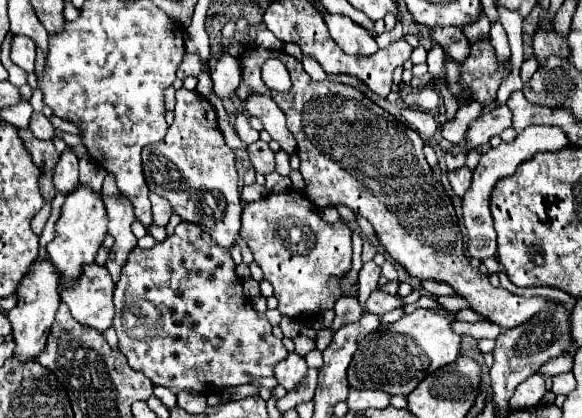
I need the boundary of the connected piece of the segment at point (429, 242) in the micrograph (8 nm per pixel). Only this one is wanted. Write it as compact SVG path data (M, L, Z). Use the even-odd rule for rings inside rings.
M253 47L245 49L241 53L241 83L237 87L237 97L245 103L249 95L271 95L271 99L277 103L277 107L285 113L287 117L287 129L293 133L297 141L297 155L301 159L301 175L305 177L305 195L313 199L317 207L325 205L347 205L351 211L363 215L365 219L371 221L381 245L385 251L401 265L407 269L409 275L417 277L419 281L439 281L447 283L453 287L453 291L461 297L467 299L469 307L479 313L481 317L489 319L491 323L501 325L503 329L517 327L529 317L537 315L537 311L553 311L553 303L541 299L541 297L531 297L523 299L517 297L505 289L495 289L487 275L481 275L477 267L469 263L469 257L465 255L465 245L463 245L463 235L459 231L459 219L455 215L455 209L451 205L451 199L447 197L443 185L433 177L433 169L425 161L423 155L423 145L425 141L419 137L417 131L409 129L405 123L397 121L391 113L375 105L371 99L367 99L363 93L357 89L337 83L337 81L313 81L305 71L303 65L287 55L285 51L267 51L263 47ZM277 57L285 63L293 87L287 93L277 93L277 91L267 91L263 79L261 79L261 65L269 59Z

